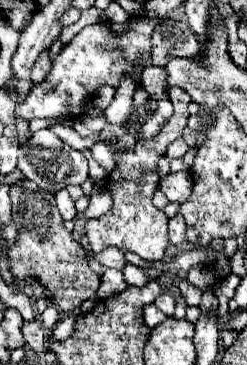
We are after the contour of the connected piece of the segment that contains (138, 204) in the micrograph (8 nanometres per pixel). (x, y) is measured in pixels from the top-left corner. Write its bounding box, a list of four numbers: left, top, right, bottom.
[85,89,191,261]

